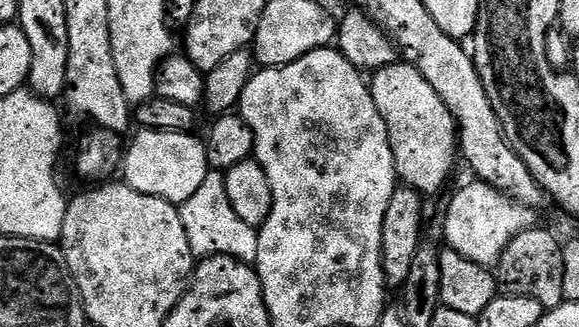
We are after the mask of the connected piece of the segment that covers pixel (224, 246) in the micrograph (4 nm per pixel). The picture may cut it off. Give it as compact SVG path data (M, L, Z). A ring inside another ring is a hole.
M206 173L204 184L200 184L200 188L196 188L196 192L192 192L192 196L188 196L188 200L181 203L180 213L184 228L188 232L188 244L192 248L192 252L199 259L211 258L217 254L231 254L231 256L239 258L242 262L256 263L256 252L260 248L259 231L255 227L244 224L244 220L240 220L240 216L236 216L236 211L233 210L232 203L228 201L225 173Z

